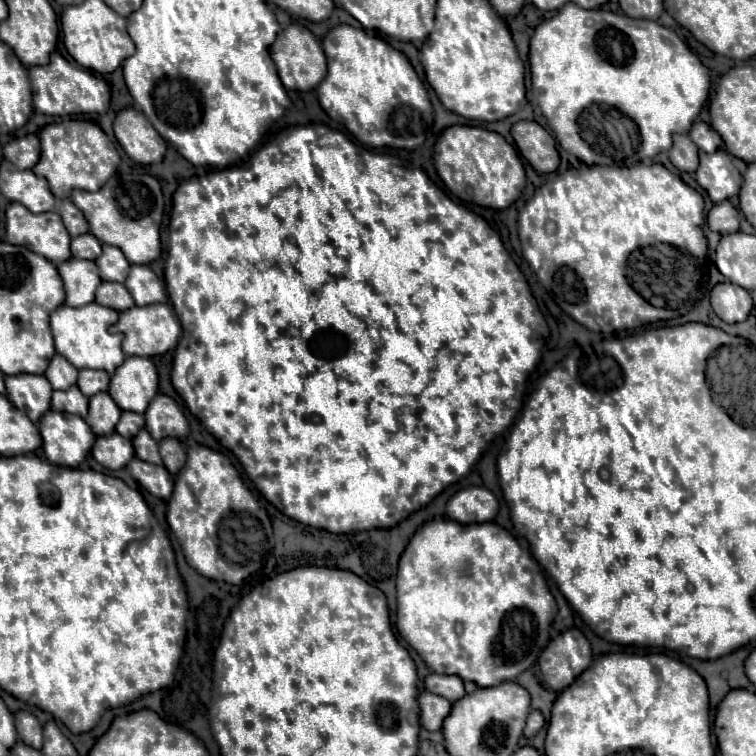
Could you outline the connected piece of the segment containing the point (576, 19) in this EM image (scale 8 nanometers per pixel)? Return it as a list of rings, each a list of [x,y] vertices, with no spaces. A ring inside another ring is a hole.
[[[574,2],[564,4],[556,16],[552,16],[550,20],[544,20],[542,24],[536,26],[536,30],[530,38],[530,72],[532,72],[532,92],[542,108],[542,114],[548,120],[548,126],[554,130],[558,144],[566,152],[570,152],[576,158],[580,158],[582,162],[586,162],[588,166],[592,166],[592,164],[632,166],[646,158],[656,156],[662,150],[670,150],[672,134],[690,130],[690,124],[700,114],[702,100],[708,98],[708,90],[710,90],[710,74],[708,74],[706,66],[702,68],[702,62],[698,60],[697,55],[672,30],[660,26],[654,20],[634,20],[624,14],[614,14],[610,10],[584,10],[584,8],[576,6]]]

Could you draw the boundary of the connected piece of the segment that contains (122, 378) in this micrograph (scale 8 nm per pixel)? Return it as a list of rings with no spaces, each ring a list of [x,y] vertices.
[[[126,356],[114,370],[108,392],[122,410],[144,414],[148,402],[158,392],[158,372],[154,362],[146,356]]]

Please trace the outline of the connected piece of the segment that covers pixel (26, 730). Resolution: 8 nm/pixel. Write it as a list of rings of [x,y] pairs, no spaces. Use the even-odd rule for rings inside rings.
[[[16,712],[16,730],[18,730],[18,738],[26,740],[26,744],[30,744],[32,748],[42,748],[42,724],[36,720],[34,714],[30,712]]]

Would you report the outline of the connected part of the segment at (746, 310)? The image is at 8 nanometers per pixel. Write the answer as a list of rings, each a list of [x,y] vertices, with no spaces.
[[[732,282],[716,284],[710,294],[710,304],[716,316],[728,324],[744,322],[752,310],[752,298],[748,290]]]

